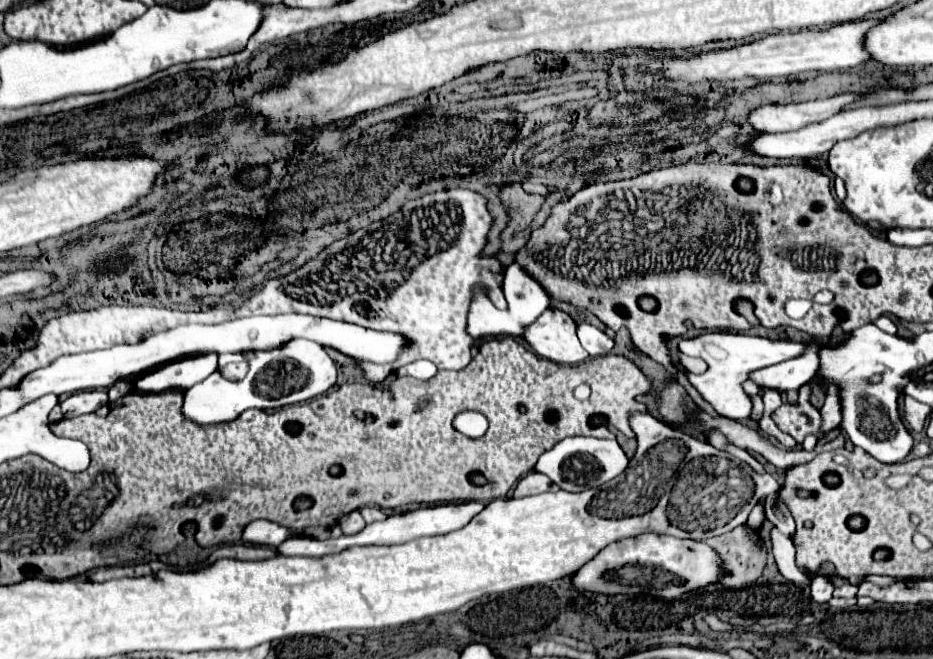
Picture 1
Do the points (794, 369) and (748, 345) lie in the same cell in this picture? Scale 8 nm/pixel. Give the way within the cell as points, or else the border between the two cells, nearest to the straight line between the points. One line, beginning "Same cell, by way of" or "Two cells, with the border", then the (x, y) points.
Two cells, with the border (748, 381), (748, 375), (755, 370), (801, 357), (807, 349), (806, 343)

